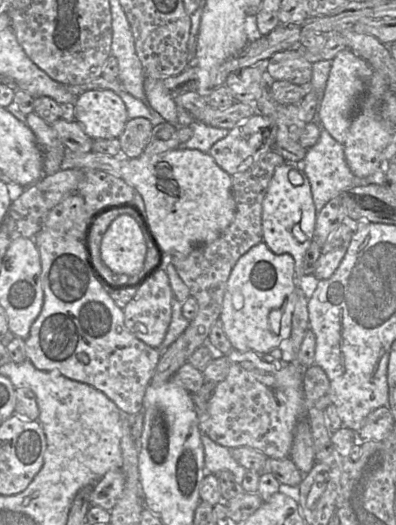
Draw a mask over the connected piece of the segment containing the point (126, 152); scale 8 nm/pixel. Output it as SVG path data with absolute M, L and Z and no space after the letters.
M143 117L129 119L118 140L121 146L121 156L128 158L139 157L151 137L152 123Z

